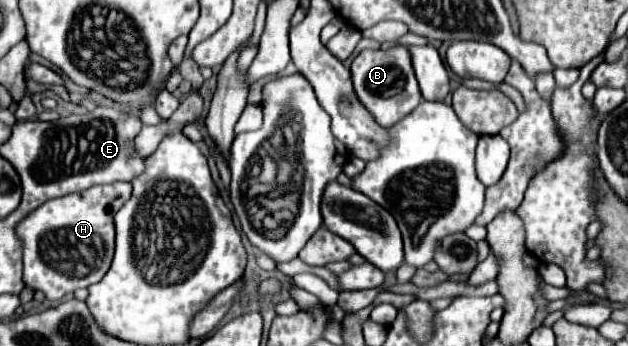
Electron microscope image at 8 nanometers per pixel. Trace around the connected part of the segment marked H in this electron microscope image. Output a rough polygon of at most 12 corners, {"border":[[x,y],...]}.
{"border":[[130,182],[52,198],[16,226],[24,284],[62,300],[114,256]]}

